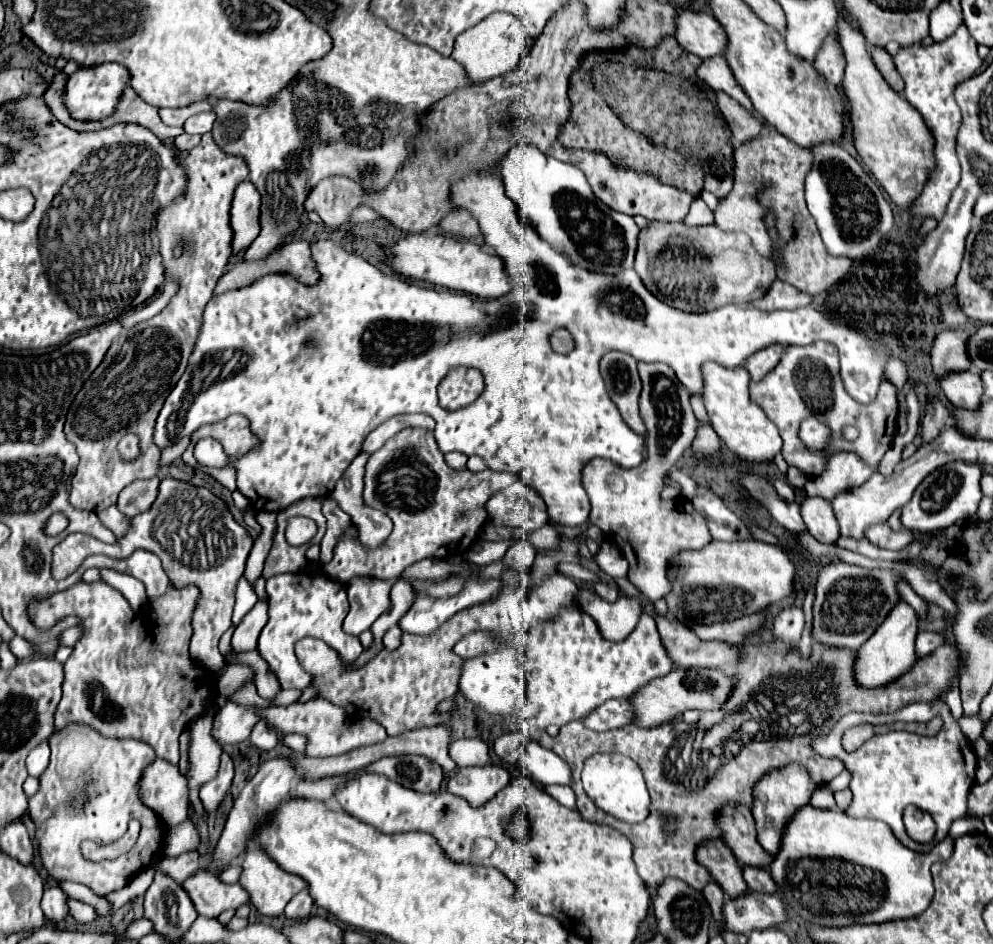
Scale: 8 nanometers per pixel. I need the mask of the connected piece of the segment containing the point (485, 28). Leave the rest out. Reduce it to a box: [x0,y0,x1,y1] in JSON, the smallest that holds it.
[452,12,526,82]

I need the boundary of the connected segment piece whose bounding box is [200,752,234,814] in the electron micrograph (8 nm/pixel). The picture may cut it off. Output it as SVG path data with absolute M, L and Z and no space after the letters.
M224 752L220 756L218 778L200 788L200 800L202 800L202 806L208 814L214 812L220 806L220 802L226 798L226 794L232 786L232 778L234 778L234 764L232 764L232 758Z

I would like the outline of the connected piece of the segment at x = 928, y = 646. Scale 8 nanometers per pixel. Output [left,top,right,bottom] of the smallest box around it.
[916,632,944,658]

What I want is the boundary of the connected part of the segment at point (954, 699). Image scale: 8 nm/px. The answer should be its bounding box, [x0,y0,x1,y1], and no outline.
[944,678,963,720]

